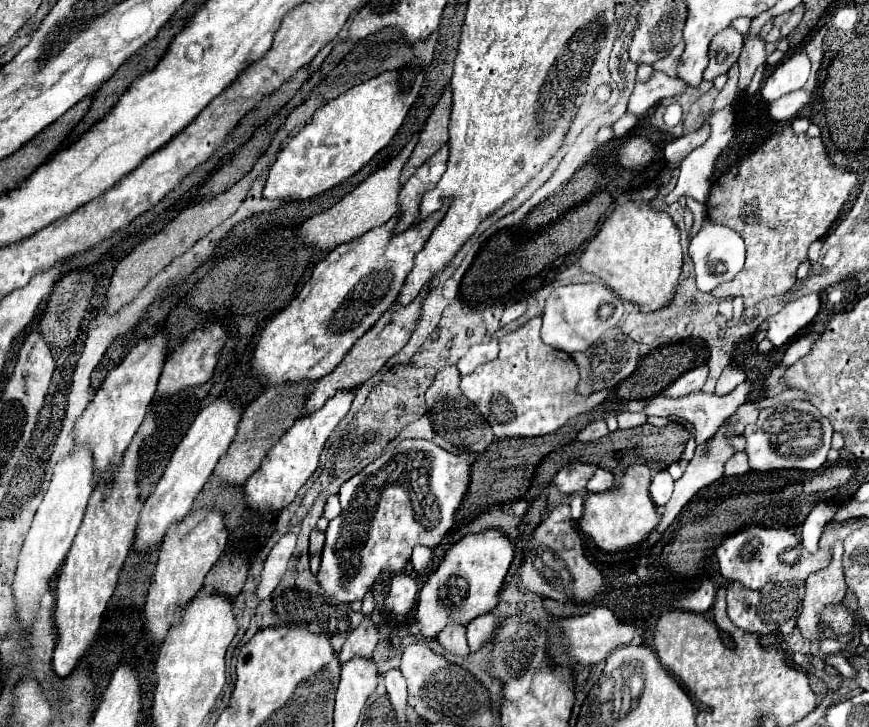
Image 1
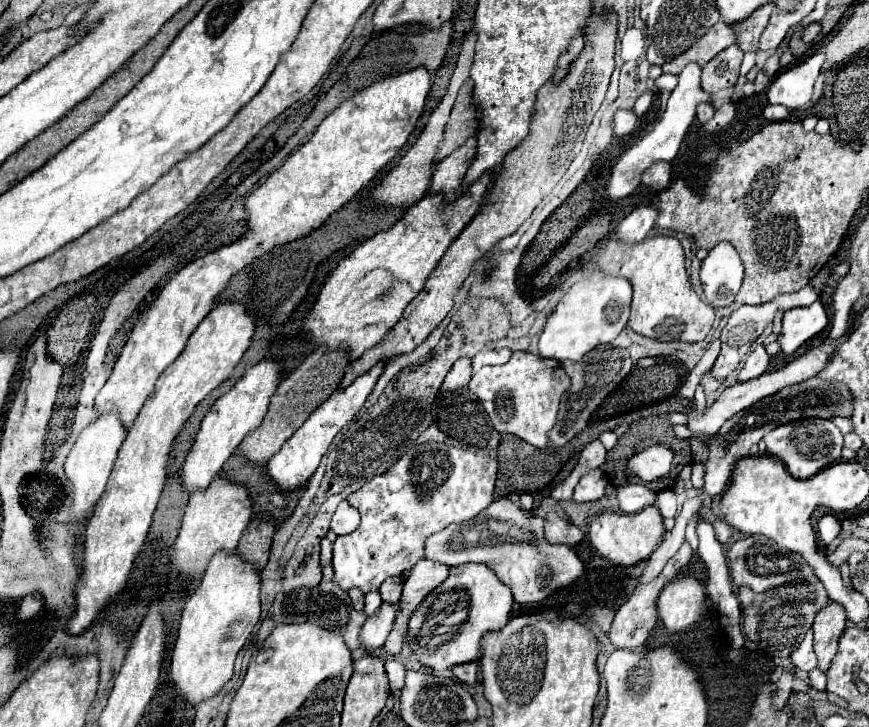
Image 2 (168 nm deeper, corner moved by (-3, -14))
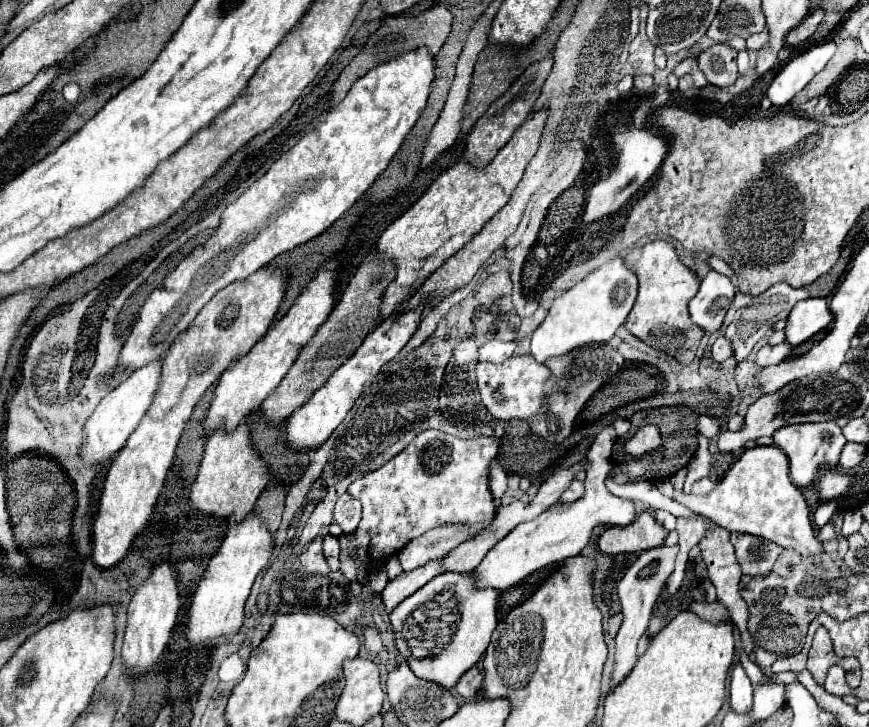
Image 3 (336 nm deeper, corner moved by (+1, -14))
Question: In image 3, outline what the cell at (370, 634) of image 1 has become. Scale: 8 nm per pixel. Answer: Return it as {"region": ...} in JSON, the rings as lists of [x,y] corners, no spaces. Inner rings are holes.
{"region":[[[438,557],[414,571],[402,571],[398,577],[394,577],[386,589],[382,591],[382,601],[386,605],[386,611],[392,611],[398,603],[402,603],[406,597],[410,597],[412,593],[416,593],[420,587],[424,587],[430,579],[434,579],[436,575],[444,573],[444,557]]]}

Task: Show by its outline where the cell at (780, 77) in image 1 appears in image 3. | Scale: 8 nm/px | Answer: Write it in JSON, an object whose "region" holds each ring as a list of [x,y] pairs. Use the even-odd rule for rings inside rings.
{"region":[[[828,41],[790,59],[768,87],[766,95],[770,97],[770,101],[780,107],[786,105],[796,93],[800,93],[812,81],[816,73],[820,73],[826,67],[826,63],[832,59],[834,53],[836,45]]]}

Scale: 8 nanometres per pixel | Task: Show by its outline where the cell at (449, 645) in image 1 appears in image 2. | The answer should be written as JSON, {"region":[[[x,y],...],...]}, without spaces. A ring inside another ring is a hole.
{"region":[[[472,661],[472,663],[464,663],[464,665],[458,665],[458,667],[452,667],[450,669],[460,681],[464,683],[470,683],[474,685],[478,681],[478,663]]]}

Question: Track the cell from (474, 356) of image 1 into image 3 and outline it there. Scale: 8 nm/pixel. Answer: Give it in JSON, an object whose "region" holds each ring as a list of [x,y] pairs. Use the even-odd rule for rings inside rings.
{"region":[[[490,339],[480,347],[480,361],[490,361],[490,363],[502,363],[508,357],[514,355],[518,343],[516,341],[500,341],[500,339]]]}

